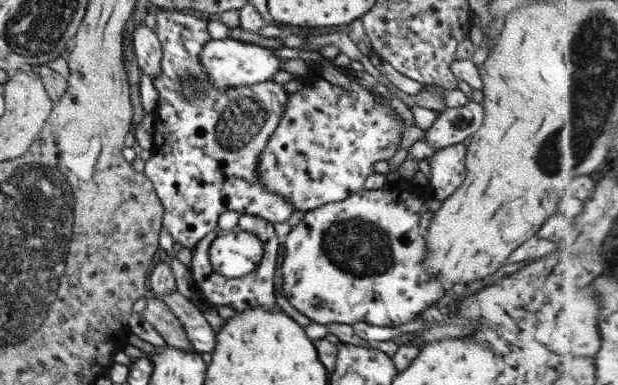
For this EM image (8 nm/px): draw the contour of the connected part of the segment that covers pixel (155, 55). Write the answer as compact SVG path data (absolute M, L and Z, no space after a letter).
M138 25L132 33L131 43L134 58L141 72L149 78L157 75L162 52L155 31L146 27L146 25Z

